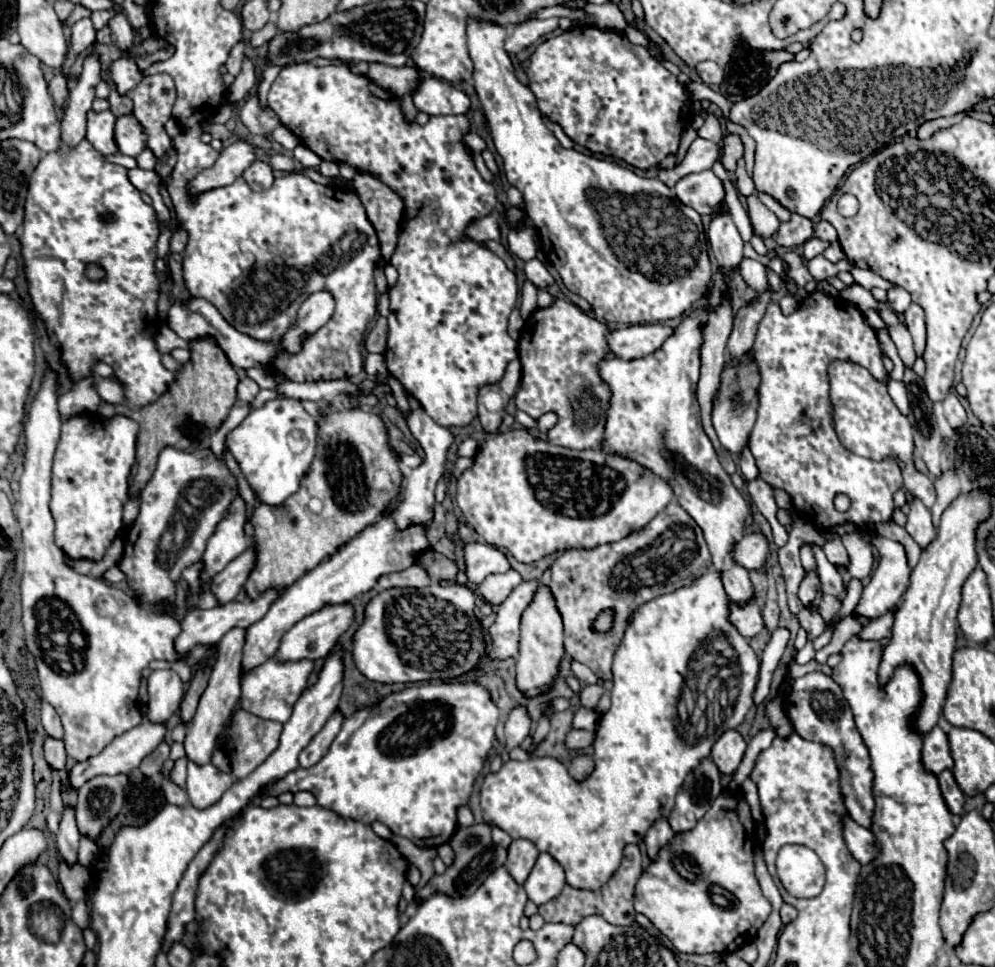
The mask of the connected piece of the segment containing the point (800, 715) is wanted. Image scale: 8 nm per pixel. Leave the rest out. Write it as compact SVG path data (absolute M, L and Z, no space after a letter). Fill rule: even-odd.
M819 669L795 679L791 693L787 697L787 715L793 729L801 737L811 741L813 739L821 741L835 751L835 757L839 761L839 771L841 771L841 791L845 797L845 807L855 823L859 823L865 829L871 829L875 797L873 797L873 771L871 771L869 749L863 737L859 735L859 729L853 721L851 707L843 697L841 687Z

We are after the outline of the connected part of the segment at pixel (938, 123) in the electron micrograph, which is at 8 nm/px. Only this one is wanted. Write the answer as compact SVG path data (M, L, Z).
M949 117L949 119L933 119L933 121L925 121L925 123L917 129L917 137L919 137L919 139L929 139L935 131L945 129L945 127L951 127L953 123L955 123L953 117Z

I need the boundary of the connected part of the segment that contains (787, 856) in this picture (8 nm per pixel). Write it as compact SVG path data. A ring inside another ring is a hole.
M785 845L777 857L777 875L793 897L817 897L825 885L825 867L817 853L803 845Z

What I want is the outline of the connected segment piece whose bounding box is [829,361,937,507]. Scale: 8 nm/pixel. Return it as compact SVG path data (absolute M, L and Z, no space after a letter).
M831 361L829 363L829 379L831 379L831 403L833 403L833 421L835 421L835 431L841 445L861 457L869 459L879 459L881 457L899 457L905 461L903 469L903 487L907 493L919 497L927 507L933 507L937 493L933 487L933 481L919 473L913 465L913 429L911 423L905 415L899 413L895 403L891 401L887 393L887 383L885 381L873 381L865 369L859 365L847 363L847 361Z

